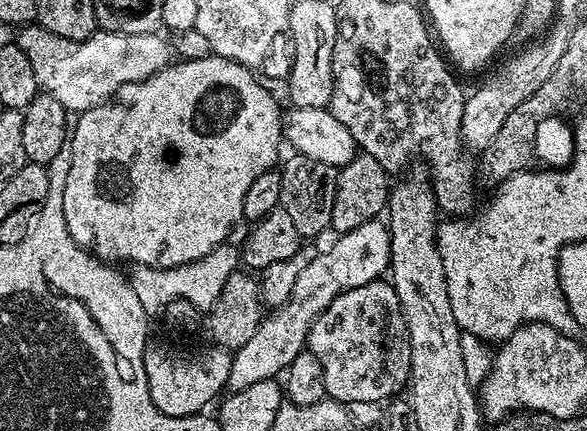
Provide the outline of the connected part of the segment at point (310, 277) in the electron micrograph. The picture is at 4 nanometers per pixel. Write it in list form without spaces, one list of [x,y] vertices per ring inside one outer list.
[[[378,218],[365,221],[360,227],[335,237],[336,240],[324,252],[315,253],[312,262],[296,276],[295,287],[285,304],[263,317],[255,335],[243,348],[233,353],[232,369],[226,380],[226,388],[231,393],[248,388],[260,380],[275,379],[282,371],[289,369],[292,360],[303,353],[310,327],[338,294],[375,282],[387,273],[390,232],[387,223],[381,221]]]

